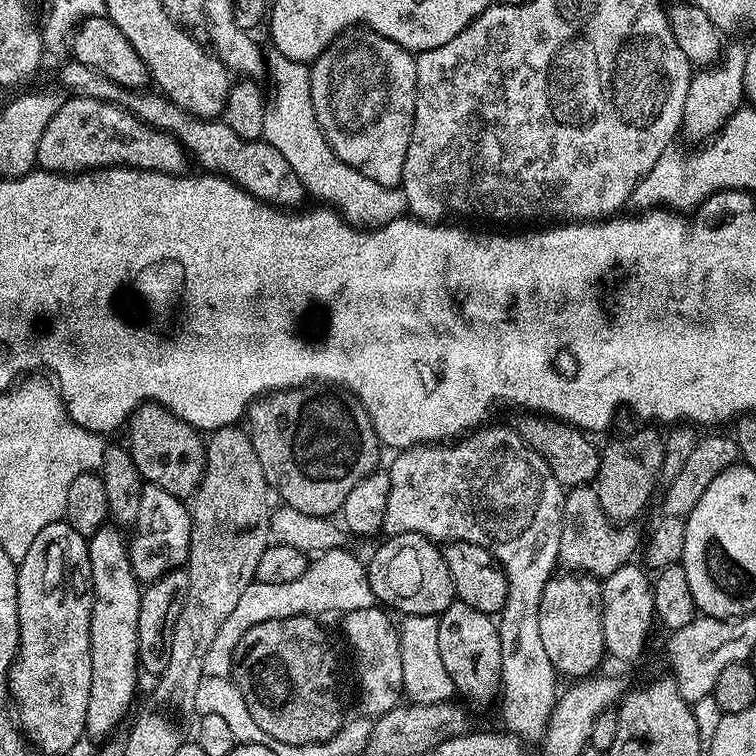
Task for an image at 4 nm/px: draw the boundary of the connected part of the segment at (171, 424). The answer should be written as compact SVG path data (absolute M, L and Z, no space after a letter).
M149 402L140 405L136 415L128 421L127 432L126 448L132 455L134 465L137 466L140 479L166 490L166 494L174 494L179 500L187 501L195 497L204 477L206 462L206 440L197 429L191 428L168 408Z

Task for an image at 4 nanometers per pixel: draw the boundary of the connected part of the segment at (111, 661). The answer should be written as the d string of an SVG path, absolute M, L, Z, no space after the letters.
M109 522L87 537L92 571L90 614L90 706L86 710L85 733L107 738L125 723L124 715L136 696L136 672L140 655L141 581L136 579L128 557L126 536Z

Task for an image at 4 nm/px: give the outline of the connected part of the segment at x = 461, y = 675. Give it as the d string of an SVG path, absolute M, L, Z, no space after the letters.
M454 602L439 615L438 647L446 673L453 679L456 692L465 696L465 701L484 704L495 696L497 699L501 691L502 646L497 621L489 613Z

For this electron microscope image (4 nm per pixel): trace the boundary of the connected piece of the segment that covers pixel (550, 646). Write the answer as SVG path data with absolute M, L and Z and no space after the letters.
M575 570L562 572L552 575L546 582L546 590L542 590L542 602L538 606L538 630L542 647L557 673L564 675L565 672L571 678L586 678L597 671L595 668L599 666L600 659L606 656L602 638L604 589L595 576Z

